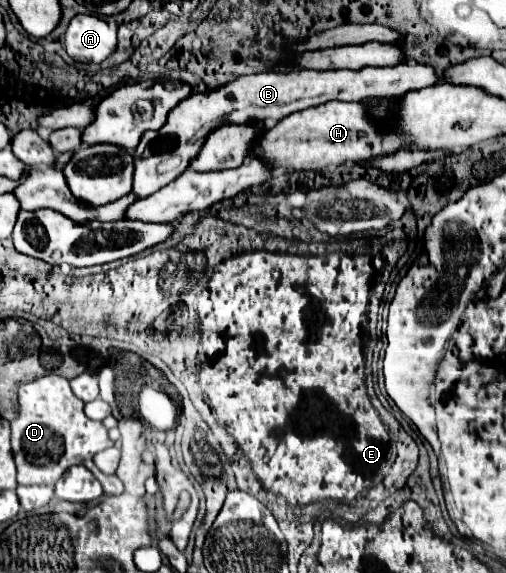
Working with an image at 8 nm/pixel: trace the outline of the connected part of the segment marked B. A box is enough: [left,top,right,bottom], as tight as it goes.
[132,58,440,198]

